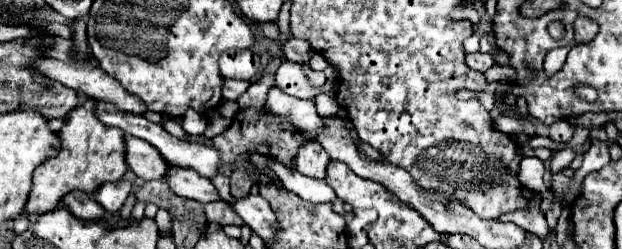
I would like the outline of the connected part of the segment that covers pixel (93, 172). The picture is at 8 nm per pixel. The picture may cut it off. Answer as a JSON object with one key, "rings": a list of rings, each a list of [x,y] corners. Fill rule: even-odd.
{"rings":[[[86,99],[82,107],[68,115],[68,123],[58,133],[62,139],[58,155],[34,169],[32,189],[24,207],[28,215],[42,215],[54,211],[62,197],[70,191],[82,191],[86,195],[92,195],[106,181],[118,181],[126,173],[128,165],[124,159],[124,133],[114,127],[104,127],[92,113],[92,101],[94,99]]]}

